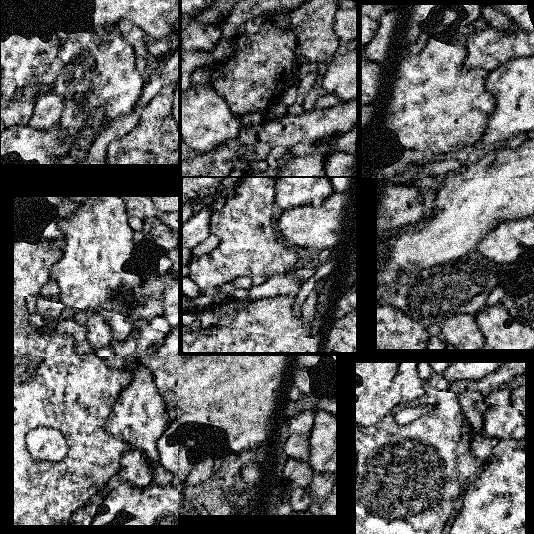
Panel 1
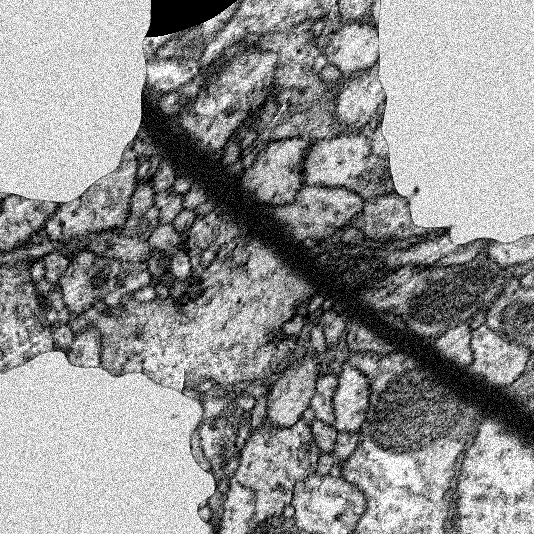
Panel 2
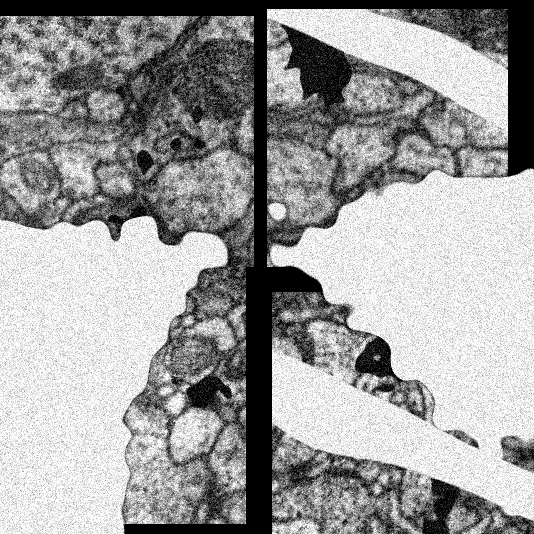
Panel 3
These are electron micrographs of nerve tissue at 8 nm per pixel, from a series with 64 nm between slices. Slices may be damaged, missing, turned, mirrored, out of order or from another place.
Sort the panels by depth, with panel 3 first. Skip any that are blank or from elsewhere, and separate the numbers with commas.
3, 1, 2

